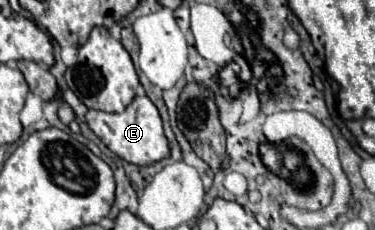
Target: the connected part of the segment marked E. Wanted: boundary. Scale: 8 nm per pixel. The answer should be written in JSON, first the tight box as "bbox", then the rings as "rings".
{"bbox":[85,96,169,166],"rings":[[[137,96],[125,112],[121,114],[107,114],[101,110],[89,110],[85,116],[89,128],[97,134],[97,138],[121,160],[127,160],[137,166],[149,166],[169,156],[169,140],[163,134],[161,116],[155,104],[147,96]]]}

